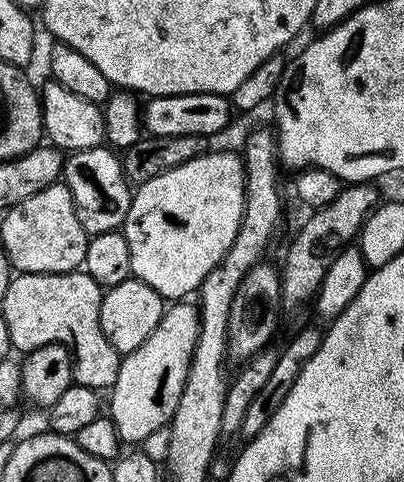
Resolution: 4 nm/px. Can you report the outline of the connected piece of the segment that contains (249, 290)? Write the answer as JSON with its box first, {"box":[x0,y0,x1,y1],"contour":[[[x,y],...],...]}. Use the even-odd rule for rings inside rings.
{"box":[227,262,283,362],"contour":[[[269,262],[255,265],[239,282],[239,290],[235,290],[235,298],[231,302],[231,318],[227,322],[227,338],[229,339],[229,356],[237,362],[249,360],[263,349],[274,343],[273,335],[277,332],[277,323],[283,319],[281,311],[281,273]]]}

